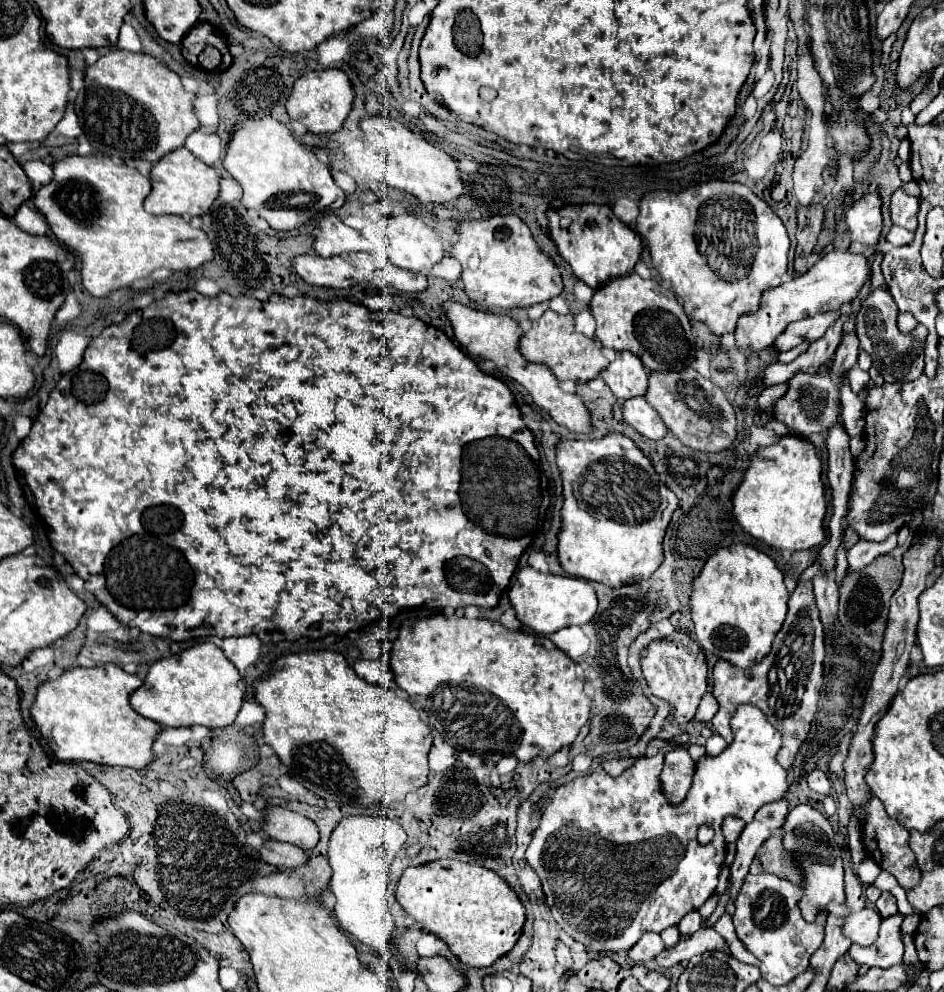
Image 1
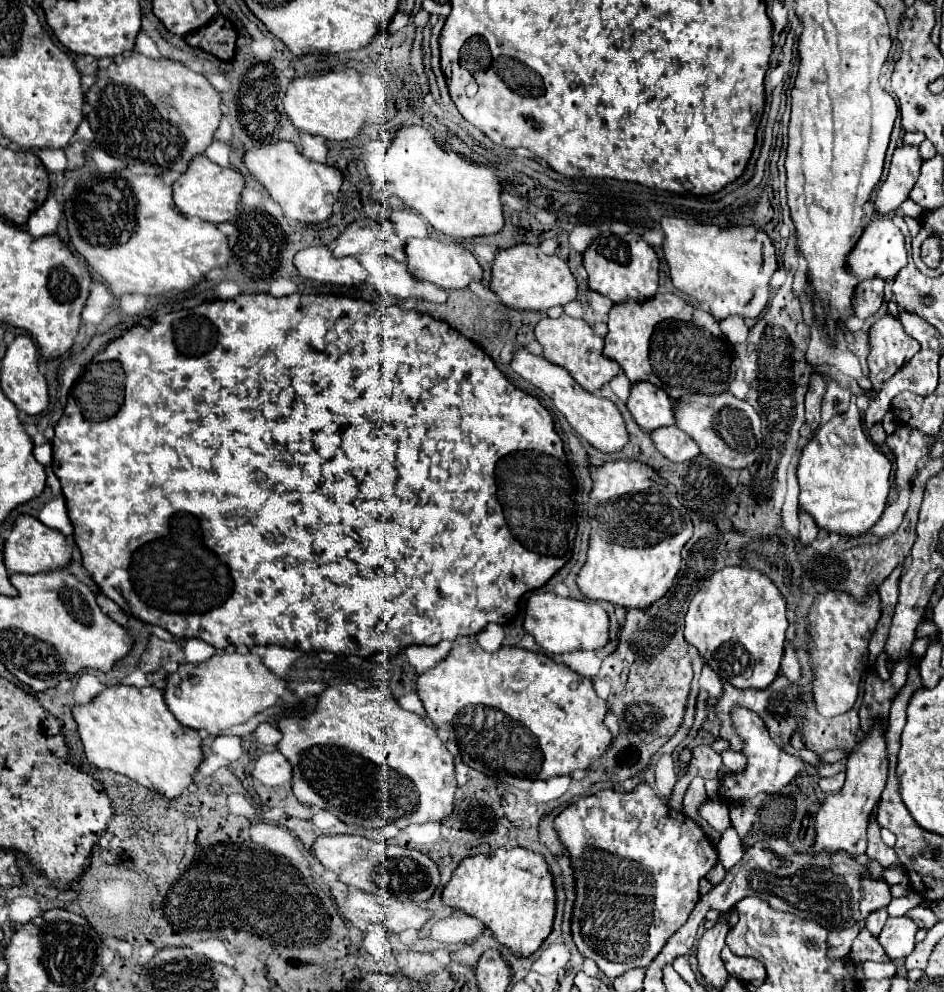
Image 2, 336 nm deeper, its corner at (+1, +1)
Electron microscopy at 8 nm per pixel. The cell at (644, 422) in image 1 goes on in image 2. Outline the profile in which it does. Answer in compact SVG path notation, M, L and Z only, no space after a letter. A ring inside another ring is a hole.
M675 425L657 427L649 435L651 435L651 441L655 443L657 451L673 463L683 463L683 461L689 461L695 455L699 455L699 447L695 445L695 441L691 441L691 437L687 437L687 433L683 433Z

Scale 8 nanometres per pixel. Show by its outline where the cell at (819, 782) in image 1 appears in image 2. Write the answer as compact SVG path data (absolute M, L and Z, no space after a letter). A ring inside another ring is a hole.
M843 771L833 775L833 777L819 777L819 787L825 793L837 793L843 787L843 783L845 783L845 773Z

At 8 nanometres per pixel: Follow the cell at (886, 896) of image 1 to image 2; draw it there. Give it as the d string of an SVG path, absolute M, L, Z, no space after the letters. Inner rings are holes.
M883 907L883 909L877 909L877 911L873 911L873 913L867 915L867 919L865 919L865 927L871 931L871 935L877 937L879 931L883 929L885 921L887 921L887 911L885 911L885 907Z

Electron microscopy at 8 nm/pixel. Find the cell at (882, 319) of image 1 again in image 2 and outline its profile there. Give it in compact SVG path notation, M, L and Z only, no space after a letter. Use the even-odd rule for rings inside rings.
M887 313L869 329L869 347L871 351L867 365L873 389L867 391L867 401L871 401L879 393L883 383L919 353L919 341L905 333L897 317Z

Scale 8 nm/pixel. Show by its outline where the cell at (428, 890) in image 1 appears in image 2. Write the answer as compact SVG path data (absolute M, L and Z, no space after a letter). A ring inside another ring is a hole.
M499 847L491 853L479 853L475 857L463 859L453 871L449 883L445 885L441 893L441 901L457 911L463 911L479 919L491 931L491 937L501 945L505 945L507 949L511 949L515 957L533 955L539 949L539 945L545 941L545 937L551 933L551 925L555 917L555 889L549 867L541 855L531 853L527 849Z

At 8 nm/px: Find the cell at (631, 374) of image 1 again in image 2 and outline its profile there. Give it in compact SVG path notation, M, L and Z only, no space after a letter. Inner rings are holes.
M637 381L631 385L631 395L627 399L627 407L639 427L645 431L663 427L663 425L673 425L673 403L669 395L655 387L649 385L647 381Z

